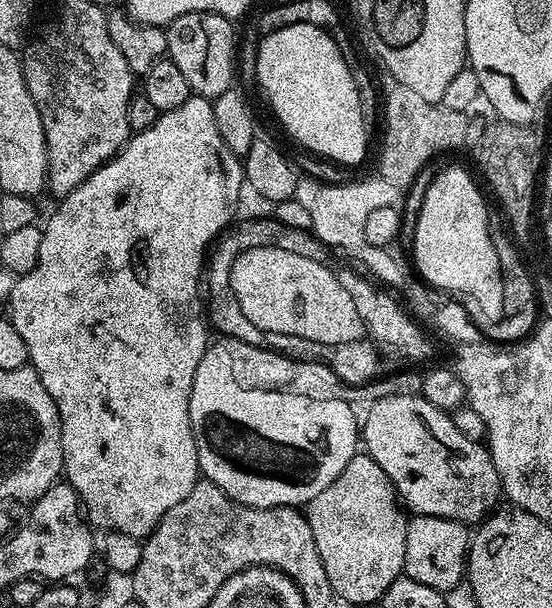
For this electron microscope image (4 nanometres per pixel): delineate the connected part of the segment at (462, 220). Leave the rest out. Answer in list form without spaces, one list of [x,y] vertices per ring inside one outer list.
[[[447,168],[444,172],[443,169],[436,171],[429,190],[425,190],[425,202],[421,202],[421,214],[417,218],[413,264],[418,275],[432,289],[444,288],[447,292],[460,292],[461,295],[468,296],[479,307],[480,314],[489,323],[495,324],[501,320],[505,294],[501,294],[503,275],[497,258],[497,250],[491,241],[487,217],[489,204],[486,199],[483,201],[483,194],[485,196],[484,189],[479,189],[475,185],[474,178],[463,168]]]

